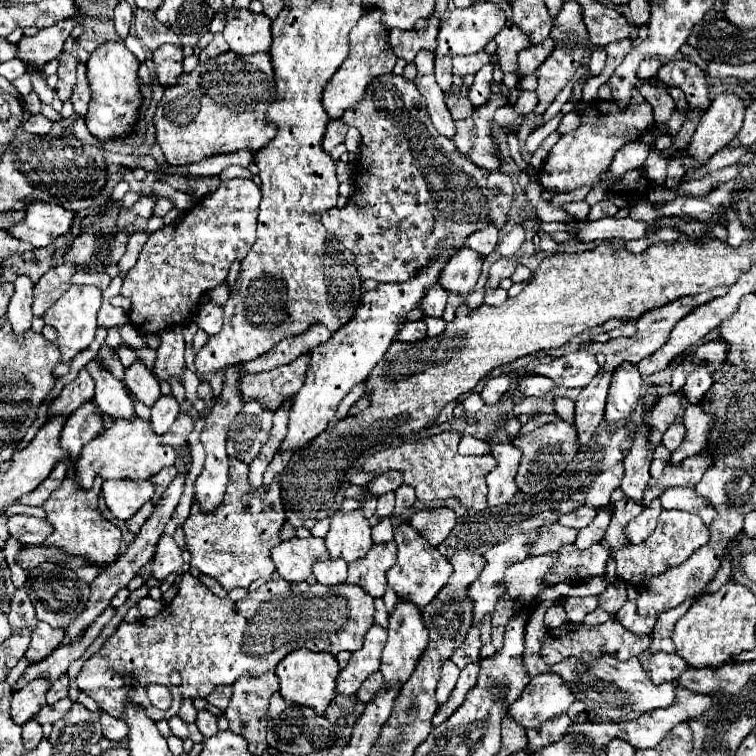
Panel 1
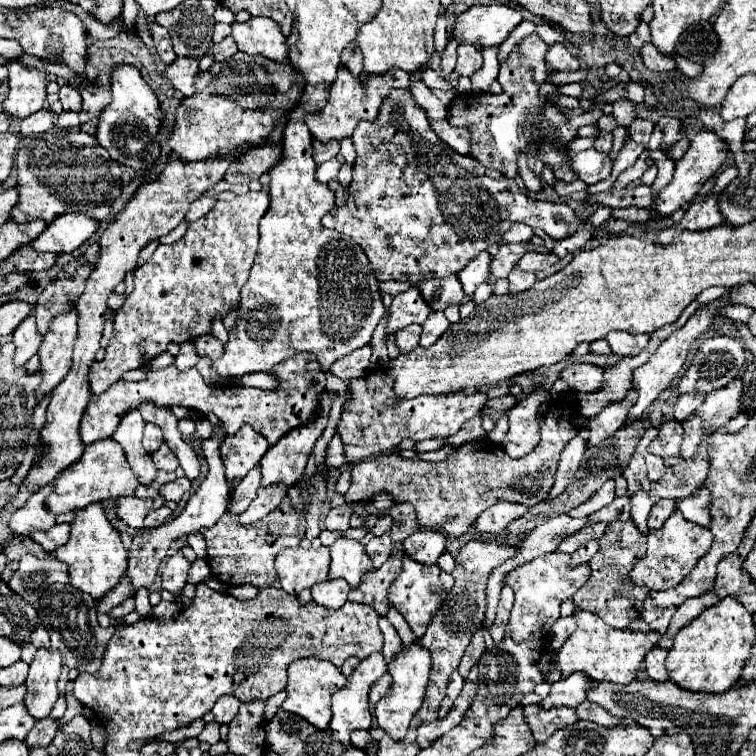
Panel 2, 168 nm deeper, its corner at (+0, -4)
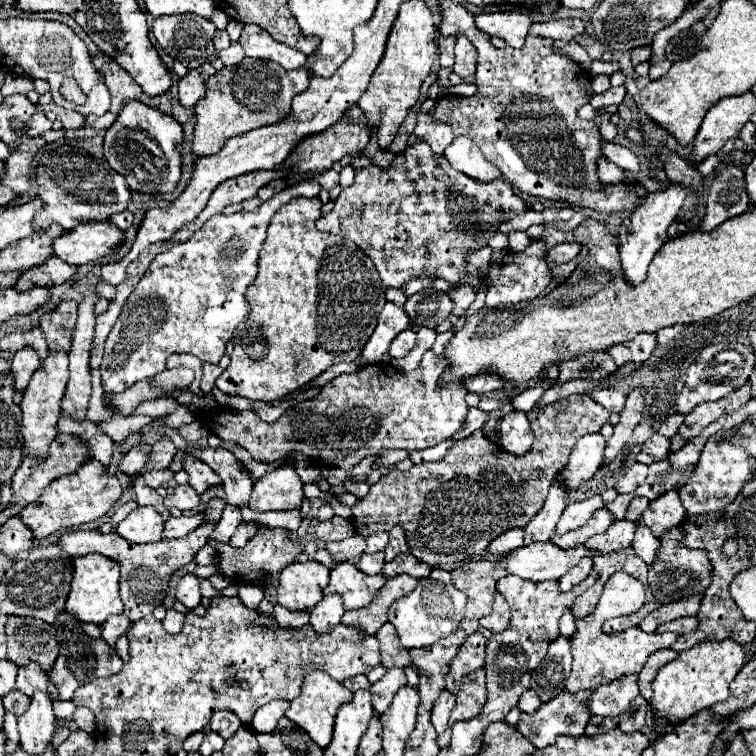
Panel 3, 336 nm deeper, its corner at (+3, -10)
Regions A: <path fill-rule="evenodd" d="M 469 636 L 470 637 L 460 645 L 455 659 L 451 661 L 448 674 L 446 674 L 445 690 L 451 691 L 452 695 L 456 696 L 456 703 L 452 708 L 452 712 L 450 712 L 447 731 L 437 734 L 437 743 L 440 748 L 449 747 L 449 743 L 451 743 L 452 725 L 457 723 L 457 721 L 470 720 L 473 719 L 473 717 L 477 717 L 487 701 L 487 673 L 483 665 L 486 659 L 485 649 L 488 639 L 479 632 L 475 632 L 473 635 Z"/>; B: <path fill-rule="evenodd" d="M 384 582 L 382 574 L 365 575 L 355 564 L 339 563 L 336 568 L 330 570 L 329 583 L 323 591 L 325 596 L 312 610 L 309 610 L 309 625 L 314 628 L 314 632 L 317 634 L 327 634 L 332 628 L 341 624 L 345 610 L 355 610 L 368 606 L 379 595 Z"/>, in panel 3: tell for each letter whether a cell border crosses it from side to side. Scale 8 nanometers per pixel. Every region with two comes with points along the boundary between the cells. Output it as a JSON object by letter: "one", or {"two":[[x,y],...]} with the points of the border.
{"A":{"two":[[482,668],[470,670],[461,679],[456,695]]},"B":{"two":[[325,596],[336,593],[345,609]]}}

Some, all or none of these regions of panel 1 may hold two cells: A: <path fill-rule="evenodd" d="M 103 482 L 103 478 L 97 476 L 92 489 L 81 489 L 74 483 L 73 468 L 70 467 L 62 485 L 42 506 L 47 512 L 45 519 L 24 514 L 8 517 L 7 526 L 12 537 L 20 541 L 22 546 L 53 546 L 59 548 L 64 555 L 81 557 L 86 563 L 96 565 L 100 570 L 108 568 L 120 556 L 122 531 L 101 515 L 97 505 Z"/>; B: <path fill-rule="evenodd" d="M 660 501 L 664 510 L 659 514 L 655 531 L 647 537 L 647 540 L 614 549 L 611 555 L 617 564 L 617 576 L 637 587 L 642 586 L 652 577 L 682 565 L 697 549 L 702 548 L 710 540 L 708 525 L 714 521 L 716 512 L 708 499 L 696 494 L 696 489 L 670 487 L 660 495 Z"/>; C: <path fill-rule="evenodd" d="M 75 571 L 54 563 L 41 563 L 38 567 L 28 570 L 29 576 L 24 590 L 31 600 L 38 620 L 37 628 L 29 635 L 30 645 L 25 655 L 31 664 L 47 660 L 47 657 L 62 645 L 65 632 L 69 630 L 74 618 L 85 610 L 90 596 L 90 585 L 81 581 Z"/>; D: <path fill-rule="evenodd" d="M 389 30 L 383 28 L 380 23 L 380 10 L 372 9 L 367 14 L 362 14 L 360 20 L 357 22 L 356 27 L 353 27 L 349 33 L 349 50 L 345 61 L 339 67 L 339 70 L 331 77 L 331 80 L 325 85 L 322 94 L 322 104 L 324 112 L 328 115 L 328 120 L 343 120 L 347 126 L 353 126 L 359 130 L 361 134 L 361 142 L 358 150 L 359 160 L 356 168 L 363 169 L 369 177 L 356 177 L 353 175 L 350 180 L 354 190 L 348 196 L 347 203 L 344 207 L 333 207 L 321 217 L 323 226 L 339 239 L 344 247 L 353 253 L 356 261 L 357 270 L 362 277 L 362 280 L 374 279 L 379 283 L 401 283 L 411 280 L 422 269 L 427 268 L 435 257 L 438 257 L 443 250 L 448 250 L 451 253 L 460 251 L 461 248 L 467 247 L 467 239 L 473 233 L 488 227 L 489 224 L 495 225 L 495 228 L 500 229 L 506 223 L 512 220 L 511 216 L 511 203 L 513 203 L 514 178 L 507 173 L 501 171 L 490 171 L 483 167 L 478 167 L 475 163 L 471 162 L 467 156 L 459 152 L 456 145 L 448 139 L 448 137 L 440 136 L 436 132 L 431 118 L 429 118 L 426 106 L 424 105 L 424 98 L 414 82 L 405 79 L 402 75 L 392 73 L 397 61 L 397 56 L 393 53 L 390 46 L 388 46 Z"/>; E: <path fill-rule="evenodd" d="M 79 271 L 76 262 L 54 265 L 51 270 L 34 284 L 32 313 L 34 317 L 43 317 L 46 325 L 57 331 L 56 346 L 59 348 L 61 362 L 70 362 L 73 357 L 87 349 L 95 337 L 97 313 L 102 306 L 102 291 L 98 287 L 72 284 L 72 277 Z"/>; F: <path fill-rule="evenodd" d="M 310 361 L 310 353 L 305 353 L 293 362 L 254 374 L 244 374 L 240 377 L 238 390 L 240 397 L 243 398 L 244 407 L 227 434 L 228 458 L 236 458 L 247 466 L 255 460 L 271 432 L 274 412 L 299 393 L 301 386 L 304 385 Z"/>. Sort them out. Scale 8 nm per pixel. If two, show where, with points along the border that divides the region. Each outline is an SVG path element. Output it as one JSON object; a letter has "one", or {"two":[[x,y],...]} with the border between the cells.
{"A":{"two":[[45,518],[52,524],[53,531],[44,543]]},"B":{"two":[[664,510],[682,509],[692,512],[707,525]]},"C":{"two":[[38,622],[47,622],[53,628],[60,628],[64,632]]},"D":{"two":[[391,73],[377,76],[366,88],[357,106],[348,110],[341,117],[342,119]]},"E":{"two":[[72,284],[57,300],[42,316]]},"F":{"two":[[244,403],[253,399],[263,408],[270,409],[273,412]]}}

